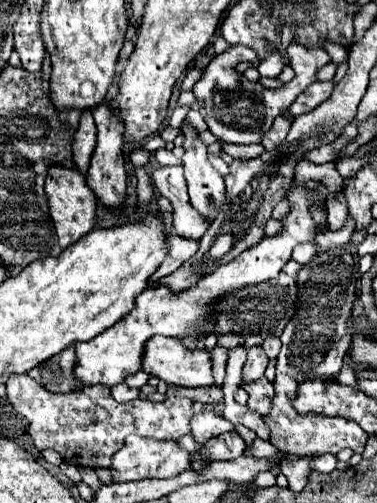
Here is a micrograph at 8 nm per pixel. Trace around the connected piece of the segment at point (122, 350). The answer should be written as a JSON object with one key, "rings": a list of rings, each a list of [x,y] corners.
{"rings":[[[291,183],[289,187],[289,201],[291,201],[291,211],[283,219],[283,231],[275,237],[263,237],[255,247],[247,249],[239,257],[235,257],[231,263],[217,267],[213,273],[205,275],[195,287],[189,291],[173,295],[167,287],[157,287],[157,289],[145,289],[143,293],[137,295],[135,307],[121,319],[117,321],[111,329],[103,331],[91,341],[85,343],[75,343],[75,355],[77,363],[73,369],[75,381],[81,383],[81,387],[89,385],[119,385],[127,375],[133,375],[141,369],[141,353],[143,345],[149,337],[153,335],[187,335],[187,333],[211,333],[213,325],[207,323],[205,319],[211,317],[211,303],[221,297],[223,293],[231,289],[239,289],[243,285],[255,285],[259,281],[269,281],[279,275],[283,265],[291,259],[291,251],[297,243],[311,241],[313,239],[313,229],[315,223],[309,215],[309,207],[313,205],[307,199],[305,185],[295,185]]]}

